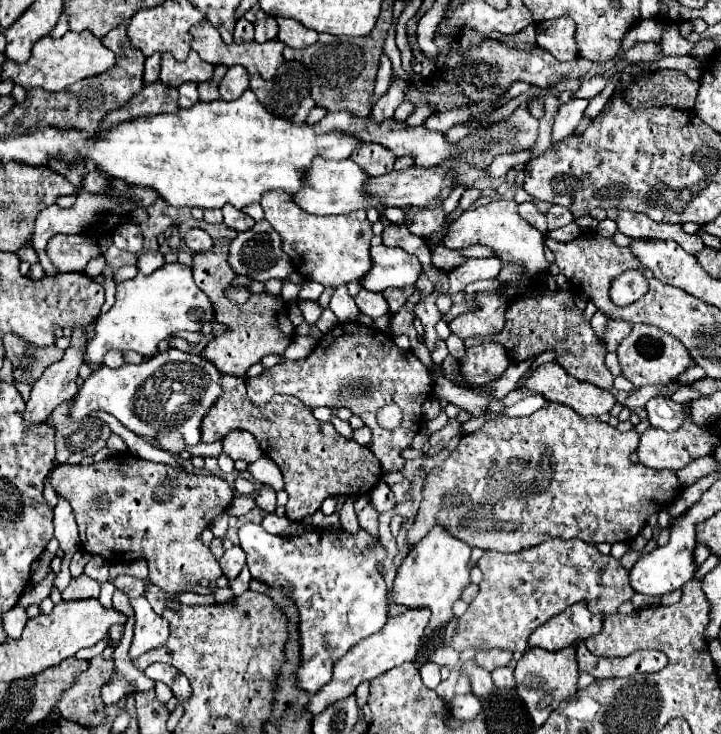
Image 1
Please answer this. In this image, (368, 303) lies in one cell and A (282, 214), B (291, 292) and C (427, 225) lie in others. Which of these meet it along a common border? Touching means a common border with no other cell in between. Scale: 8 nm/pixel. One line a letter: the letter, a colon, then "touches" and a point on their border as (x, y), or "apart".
A: touches (357, 306)
B: apart
C: apart

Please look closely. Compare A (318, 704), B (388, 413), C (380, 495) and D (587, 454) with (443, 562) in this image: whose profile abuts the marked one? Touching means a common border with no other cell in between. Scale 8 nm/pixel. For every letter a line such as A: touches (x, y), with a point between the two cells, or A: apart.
A: touches (429, 619)
B: apart
C: apart
D: touches (448, 531)

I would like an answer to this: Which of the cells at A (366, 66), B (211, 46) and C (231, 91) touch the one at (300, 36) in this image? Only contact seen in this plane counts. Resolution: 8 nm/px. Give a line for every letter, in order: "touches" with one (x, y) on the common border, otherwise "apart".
A: touches (304, 47)
B: touches (281, 41)
C: apart

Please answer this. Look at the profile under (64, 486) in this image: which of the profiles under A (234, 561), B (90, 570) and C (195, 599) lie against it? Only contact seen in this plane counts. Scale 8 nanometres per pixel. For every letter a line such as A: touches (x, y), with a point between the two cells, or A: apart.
A: touches (220, 567)
B: touches (102, 558)
C: touches (180, 594)

